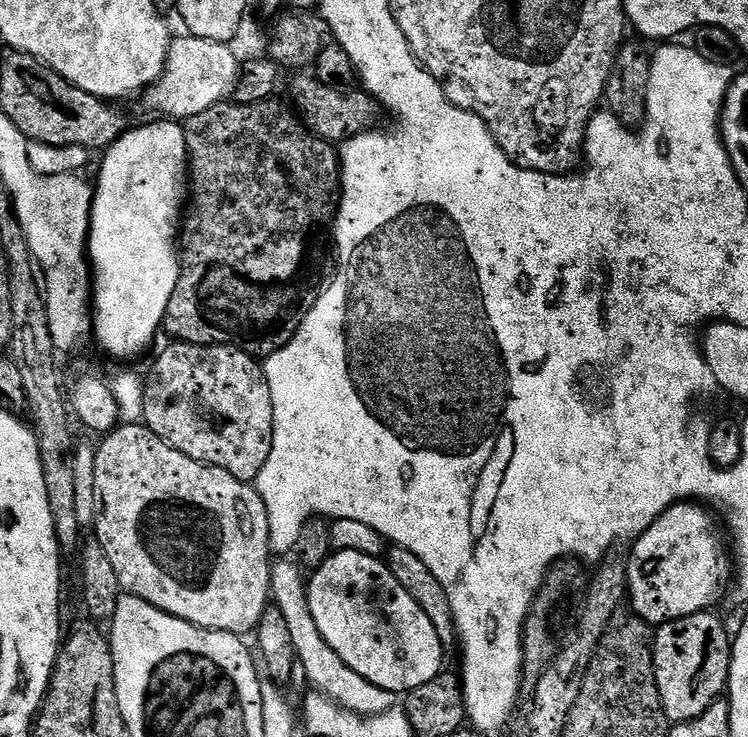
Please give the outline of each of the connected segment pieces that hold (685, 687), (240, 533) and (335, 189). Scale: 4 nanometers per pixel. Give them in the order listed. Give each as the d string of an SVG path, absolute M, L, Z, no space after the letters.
M709 610L670 620L655 629L652 653L658 694L669 721L698 718L725 695L732 665L732 641L724 624Z
M124 422L103 437L96 448L94 462L94 538L102 546L106 558L118 574L121 589L129 596L137 596L150 602L158 610L190 622L199 628L211 628L213 632L255 633L262 614L270 607L272 594L271 574L274 553L270 546L270 522L266 506L259 491L252 484L244 484L234 474L221 468L211 468L209 464L198 462L178 450L174 450L158 434L154 434L140 422Z
M276 98L258 101L257 104L237 104L235 102L221 102L210 106L210 110L202 110L202 114L194 114L191 118L183 121L184 137L186 138L186 150L188 151L188 174L190 177L190 195L186 200L186 211L182 216L182 227L178 232L178 255L180 258L180 277L178 278L178 286L174 290L174 294L170 298L170 306L166 306L166 314L162 325L163 331L172 335L173 341L181 344L202 344L205 346L227 346L229 348L237 348L239 352L245 352L247 356L253 358L267 358L276 354L278 350L282 350L284 346L294 338L294 334L302 326L302 322L306 318L306 314L310 314L310 310L316 304L316 297L322 288L322 280L320 284L320 275L324 272L324 255L330 252L330 233L334 228L334 221L338 211L340 202L340 193L342 185L340 183L340 153L329 141L320 139L319 136L312 135L303 123L294 115L293 109L287 103L279 104Z

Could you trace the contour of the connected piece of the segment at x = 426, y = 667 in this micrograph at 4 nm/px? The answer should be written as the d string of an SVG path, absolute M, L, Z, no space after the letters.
M354 549L333 551L307 577L306 585L309 614L314 618L318 633L350 670L356 671L374 686L397 694L412 692L422 686L422 682L430 682L430 678L440 675L445 667L445 646L426 614L422 614L422 608L414 602L414 598L410 598L410 594L406 594L406 590L402 590L402 582L394 578L383 559Z

